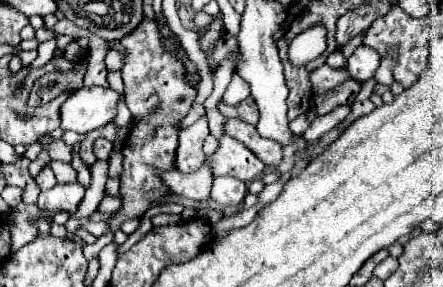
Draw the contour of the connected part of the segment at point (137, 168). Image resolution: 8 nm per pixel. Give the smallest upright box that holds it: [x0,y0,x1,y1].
[83,17,196,261]

